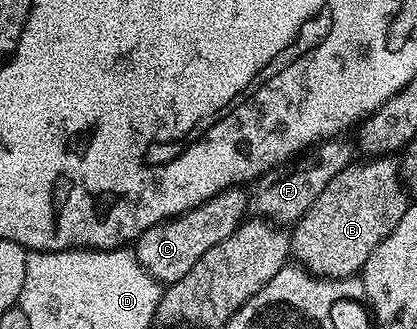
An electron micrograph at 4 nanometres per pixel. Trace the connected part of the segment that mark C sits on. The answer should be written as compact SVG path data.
M242 186L230 187L228 191L209 197L209 201L197 205L191 211L145 229L145 233L141 233L133 243L136 259L159 284L170 285L181 281L181 277L185 277L185 273L189 273L189 269L201 261L204 253L209 253L213 245L225 241L225 237L238 229L248 211L248 192Z

